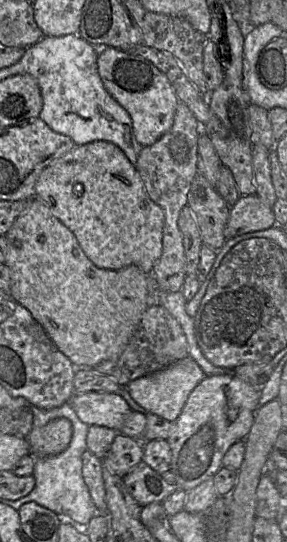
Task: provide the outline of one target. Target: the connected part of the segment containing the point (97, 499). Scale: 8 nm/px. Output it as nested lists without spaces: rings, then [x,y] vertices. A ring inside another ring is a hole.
[[[91,451],[82,454],[82,476],[98,513],[107,514],[106,491],[102,473],[103,461]]]

